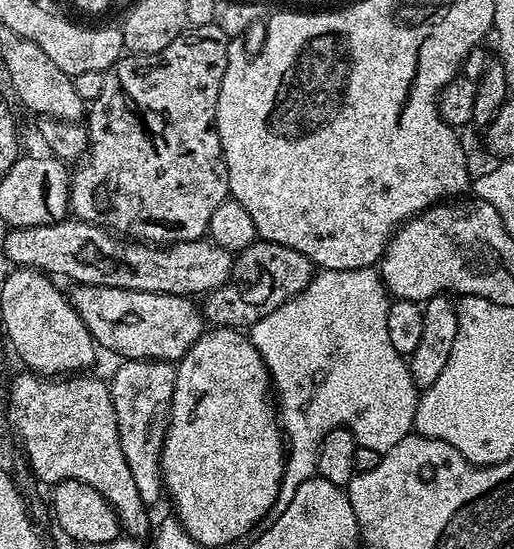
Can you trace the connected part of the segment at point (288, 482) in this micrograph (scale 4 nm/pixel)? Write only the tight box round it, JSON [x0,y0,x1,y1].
[248,267,420,515]

